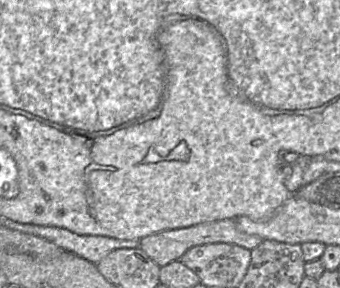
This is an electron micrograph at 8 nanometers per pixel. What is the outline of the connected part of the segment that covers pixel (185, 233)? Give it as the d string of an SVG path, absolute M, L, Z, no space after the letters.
M234 219L204 222L186 228L162 231L147 236L140 241L139 248L143 250L157 265L164 267L173 261L178 261L191 248L204 244L227 243L235 244L253 250L264 240L257 235L240 231Z

